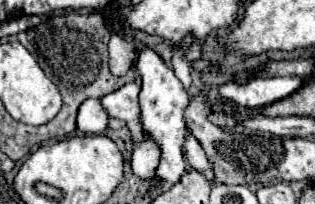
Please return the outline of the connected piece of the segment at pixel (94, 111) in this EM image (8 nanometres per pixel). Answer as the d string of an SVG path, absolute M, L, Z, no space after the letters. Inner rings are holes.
M89 98L81 104L77 114L77 130L85 134L101 134L107 128L109 114L105 112L101 100Z

